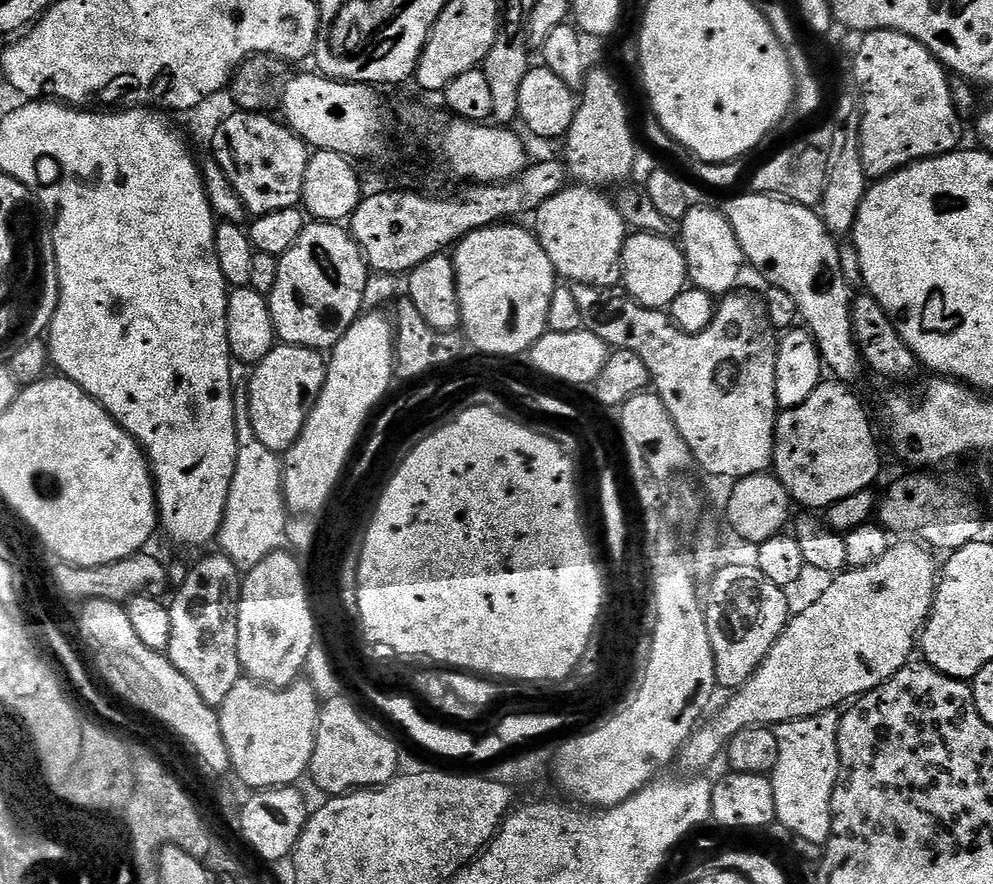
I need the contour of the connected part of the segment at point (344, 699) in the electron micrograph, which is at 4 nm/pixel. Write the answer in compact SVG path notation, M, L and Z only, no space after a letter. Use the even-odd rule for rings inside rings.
M336 694L323 701L316 737L314 738L314 754L311 762L308 763L307 775L325 793L325 797L345 796L347 792L355 792L365 788L381 788L396 779L399 770L399 756L393 752L393 748L387 740L382 740L376 733L368 731L356 716L352 708L349 708L351 699L344 694Z

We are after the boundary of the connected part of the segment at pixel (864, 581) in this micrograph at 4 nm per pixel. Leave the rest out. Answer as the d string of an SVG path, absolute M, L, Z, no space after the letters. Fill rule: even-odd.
M896 542L888 547L882 558L878 558L878 562L839 573L833 579L836 581L813 604L806 605L797 616L795 613L789 619L770 654L766 654L748 681L729 695L732 697L725 702L724 709L709 724L701 723L685 742L678 757L678 764L688 771L685 773L703 773L703 768L710 767L716 755L727 749L728 739L738 734L738 730L775 726L830 712L839 709L839 704L847 705L894 678L894 674L913 659L912 648L914 652L918 637L928 622L938 579L938 560L936 564L935 558L919 542Z

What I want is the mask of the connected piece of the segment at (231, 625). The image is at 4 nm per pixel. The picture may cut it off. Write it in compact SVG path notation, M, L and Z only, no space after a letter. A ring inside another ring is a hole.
M216 554L216 556L204 556L196 565L188 568L188 577L182 585L175 589L176 597L170 600L168 604L168 613L170 614L170 646L167 650L168 661L170 661L178 670L182 670L185 678L190 678L194 682L194 690L202 694L202 702L206 702L211 708L219 709L222 702L226 702L226 694L234 690L234 686L242 679L242 669L240 659L238 658L238 606L240 605L240 586L242 583L242 572L236 568L234 562L228 556Z

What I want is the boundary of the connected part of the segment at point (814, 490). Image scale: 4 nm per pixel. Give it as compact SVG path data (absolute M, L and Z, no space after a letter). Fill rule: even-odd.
M835 378L825 379L814 390L814 394L802 402L802 406L785 408L777 415L776 445L772 455L774 474L801 509L827 510L834 502L850 498L850 494L869 491L873 487L871 484L880 476L880 448L876 445L868 412L851 390L847 383Z

